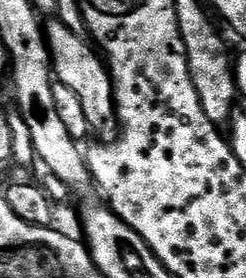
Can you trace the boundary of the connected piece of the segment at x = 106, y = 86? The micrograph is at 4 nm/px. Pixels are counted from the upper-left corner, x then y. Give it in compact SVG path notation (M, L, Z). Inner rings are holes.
M62 20L51 21L46 23L45 33L47 46L51 49L54 77L65 84L65 88L72 90L77 100L81 100L81 109L85 111L85 120L89 120L91 134L98 135L98 139L105 144L115 141L120 125L115 116L115 90L111 86L111 71L107 69L104 59L83 43L84 39L80 35L74 34Z

